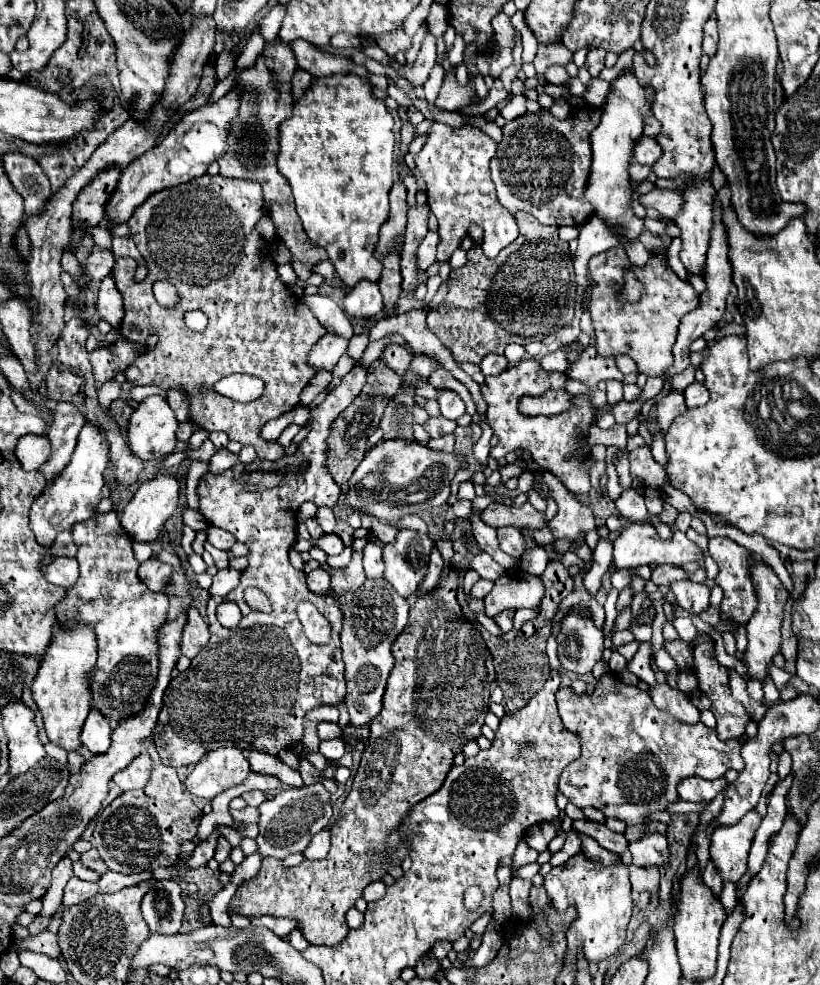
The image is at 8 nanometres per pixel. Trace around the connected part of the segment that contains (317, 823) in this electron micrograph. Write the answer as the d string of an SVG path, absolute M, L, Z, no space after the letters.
M321 781L313 785L305 785L299 789L285 789L273 799L265 801L259 807L259 835L257 835L257 851L263 857L289 857L293 853L305 851L309 847L313 835L317 835L331 819L331 793L325 789Z

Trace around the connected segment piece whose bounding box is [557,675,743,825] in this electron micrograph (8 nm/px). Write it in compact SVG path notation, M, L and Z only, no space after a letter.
M603 675L593 695L577 697L571 689L561 689L557 693L557 705L559 715L565 723L565 727L579 735L583 751L577 761L573 761L563 773L559 781L561 793L577 807L597 807L605 813L605 817L621 819L625 825L639 825L643 823L651 813L667 811L667 805L679 801L677 785L685 777L723 777L727 769L741 771L743 759L741 759L741 743L735 739L721 741L717 737L715 729L705 727L701 721L695 725L677 723L673 715L667 711L661 711L653 705L647 691L641 691L639 687L625 685L623 681L615 679L615 675Z

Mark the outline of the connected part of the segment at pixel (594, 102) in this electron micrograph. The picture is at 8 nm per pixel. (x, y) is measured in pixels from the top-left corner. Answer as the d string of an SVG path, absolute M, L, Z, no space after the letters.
M595 77L591 83L589 83L589 91L583 95L587 99L587 103L591 107L601 107L605 103L605 97L607 97L607 91L609 91L609 83Z

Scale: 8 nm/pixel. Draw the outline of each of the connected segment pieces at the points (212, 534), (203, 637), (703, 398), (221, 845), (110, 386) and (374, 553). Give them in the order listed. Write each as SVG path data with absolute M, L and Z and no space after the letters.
M213 525L207 529L207 541L209 541L211 545L223 549L223 551L229 551L229 549L237 543L235 537L233 537L229 531L223 531L223 529L213 527Z
M191 607L187 611L187 623L183 627L183 637L181 637L181 653L189 659L193 659L209 641L209 631L207 631L207 623L201 617L201 613L197 611L197 607Z
M695 381L695 383L691 383L685 389L685 403L687 403L687 407L701 407L707 401L709 401L709 391L707 391L707 387L703 383Z
M219 837L217 839L217 851L215 851L215 859L221 863L225 859L229 859L229 853L231 853L231 845L225 837Z
M115 377L109 379L109 381L105 381L105 383L101 385L101 389L99 389L99 395L101 395L101 403L103 403L103 407L109 407L109 403L115 401L115 399L119 397L119 393L121 393L121 383L117 383Z
M367 543L363 549L363 567L365 567L365 575L367 579L377 579L383 577L385 571L385 563L383 563L383 549L377 543Z

